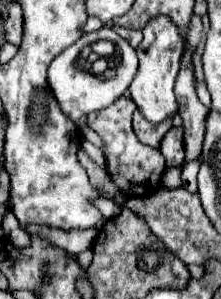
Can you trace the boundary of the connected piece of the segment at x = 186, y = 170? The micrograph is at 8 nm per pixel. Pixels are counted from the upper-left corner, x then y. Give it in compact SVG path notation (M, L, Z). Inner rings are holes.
M199 155L195 161L189 161L187 165L183 165L181 185L183 185L187 191L191 191L191 193L197 193L197 174L201 163L202 155Z

